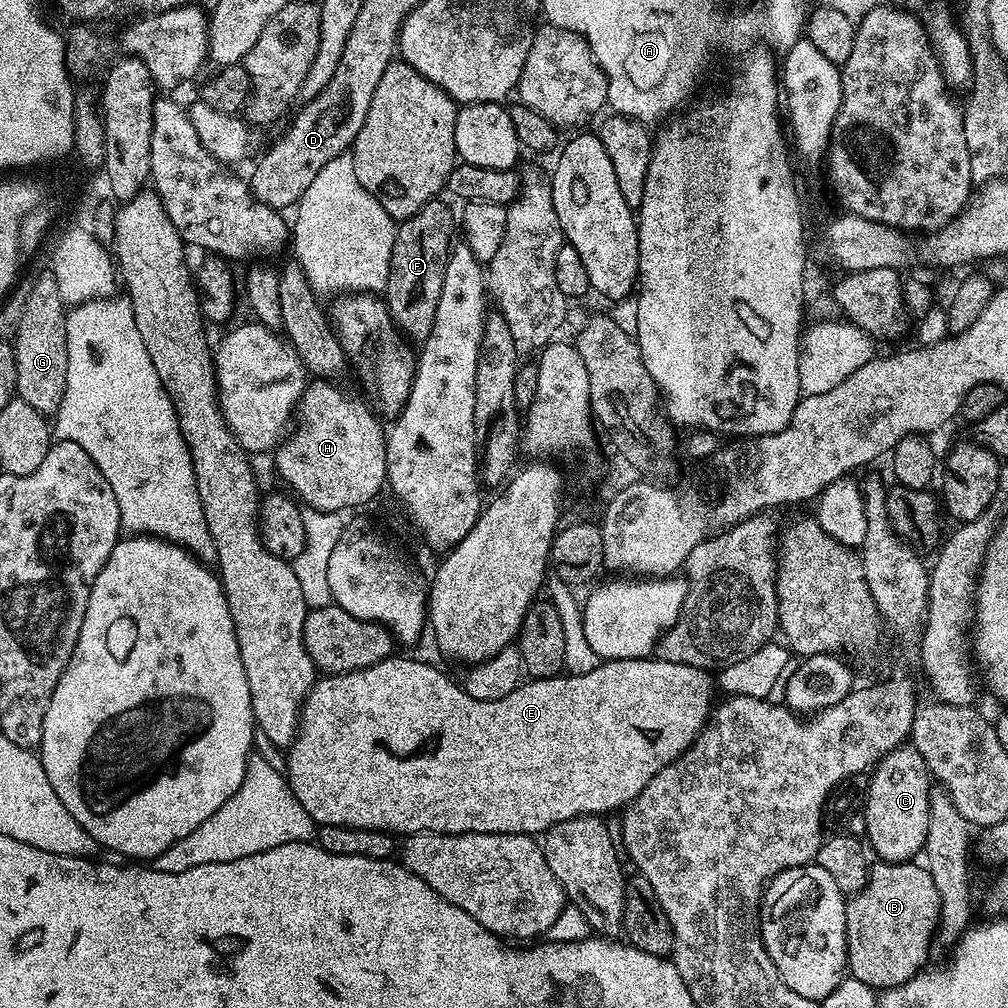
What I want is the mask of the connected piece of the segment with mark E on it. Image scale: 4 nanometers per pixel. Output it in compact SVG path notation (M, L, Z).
M399 654L390 655L382 662L378 662L372 666L366 666L360 670L343 672L340 676L321 675L316 683L313 684L312 689L308 691L308 697L305 698L304 705L300 708L300 727L296 730L296 737L292 739L292 747L287 749L286 752L286 756L288 756L288 768L286 767L288 786L292 789L294 798L298 798L298 802L302 802L306 814L310 814L313 825L333 824L334 826L365 828L366 830L378 830L379 832L391 832L393 834L399 834L399 832L404 832L403 834L411 834L414 832L443 832L445 834L454 832L518 834L519 832L523 832L525 834L543 834L547 832L549 828L554 827L558 822L569 820L575 816L605 814L604 812L612 812L615 808L617 808L617 810L623 809L625 806L632 803L632 799L644 789L646 782L650 782L650 778L654 778L654 774L661 772L667 764L674 763L675 760L693 744L696 740L696 735L704 729L704 725L708 723L714 707L714 699L712 700L712 680L708 677L711 675L709 675L705 669L686 666L678 662L666 662L659 658L606 660L597 663L597 665L597 668L592 668L589 672L580 672L577 676L561 674L551 676L550 678L542 678L541 680L529 679L527 682L521 683L519 687L513 689L512 692L506 694L505 697L498 698L496 701L480 701L478 698L471 697L463 686L457 683L457 681L455 684L446 673L439 672L434 665L423 664L420 660L407 660L406 657L399 656Z

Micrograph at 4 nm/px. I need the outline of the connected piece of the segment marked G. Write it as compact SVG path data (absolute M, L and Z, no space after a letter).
M51 274L31 281L25 310L18 322L14 337L17 364L15 395L25 400L34 410L55 414L66 390L66 322L68 312L58 294L58 283Z

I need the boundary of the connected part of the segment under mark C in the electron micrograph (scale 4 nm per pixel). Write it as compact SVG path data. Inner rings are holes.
M898 746L892 752L887 752L885 756L880 757L880 763L871 769L870 779L868 782L868 795L866 803L862 809L864 817L866 818L866 830L864 836L866 837L866 844L873 853L877 852L879 859L886 864L903 864L905 862L912 862L917 859L924 851L924 843L926 842L927 830L930 823L930 796L934 787L934 781L929 773L926 762L922 758L922 754L918 754L918 750L911 746Z

